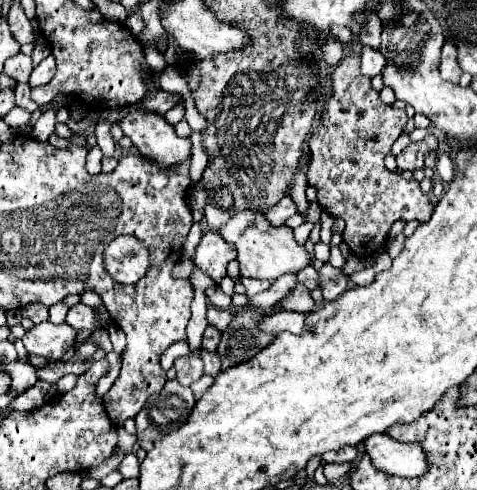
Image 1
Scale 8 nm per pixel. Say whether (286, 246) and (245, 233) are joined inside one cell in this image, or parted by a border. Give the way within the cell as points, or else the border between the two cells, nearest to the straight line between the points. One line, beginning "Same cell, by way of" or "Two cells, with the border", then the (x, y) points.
Same cell, by way of (266, 238)

